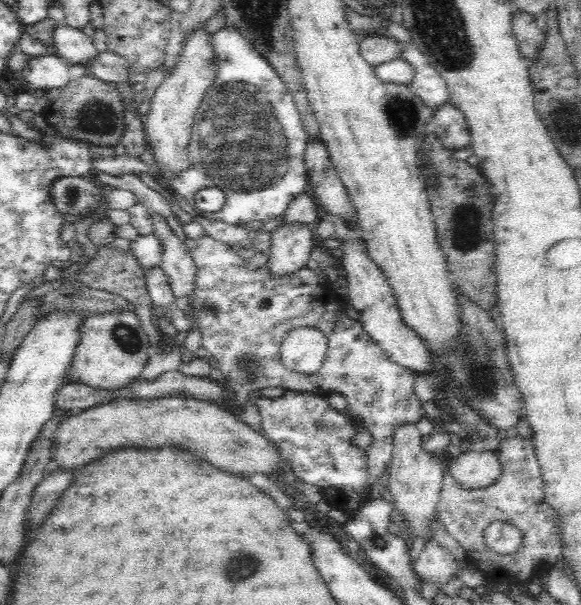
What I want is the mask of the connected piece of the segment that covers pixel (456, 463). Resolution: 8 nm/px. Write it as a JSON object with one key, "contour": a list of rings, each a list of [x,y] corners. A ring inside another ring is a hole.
{"contour":[[[464,449],[459,456],[449,458],[445,471],[461,487],[475,490],[493,484],[501,476],[500,466],[495,450],[479,453]]]}

